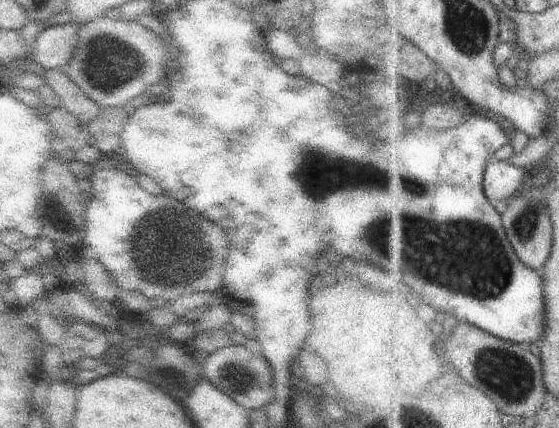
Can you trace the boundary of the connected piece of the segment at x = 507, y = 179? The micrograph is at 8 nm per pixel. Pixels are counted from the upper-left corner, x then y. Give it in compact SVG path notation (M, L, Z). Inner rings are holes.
M493 160L484 172L484 189L492 201L509 201L526 188L528 171L508 160Z

